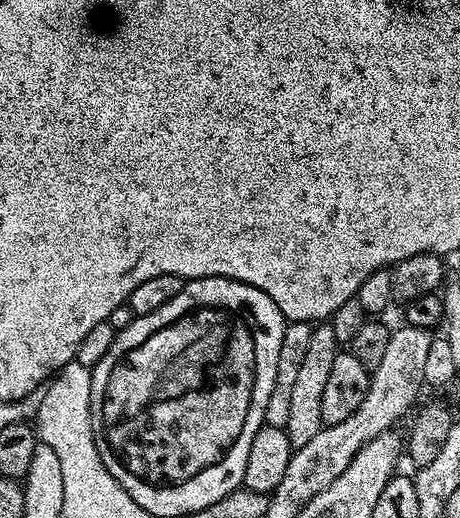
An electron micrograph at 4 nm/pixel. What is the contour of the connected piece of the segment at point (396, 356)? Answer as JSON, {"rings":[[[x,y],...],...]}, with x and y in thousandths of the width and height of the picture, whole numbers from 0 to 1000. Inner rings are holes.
{"rings":[[[874,627],[867,639],[850,637],[848,656],[826,705],[817,705],[804,716],[800,759],[791,774],[783,774],[783,790],[774,790],[765,805],[757,805],[757,828],[774,824],[774,832],[796,832],[796,836],[817,832],[830,797],[835,797],[835,820],[854,826],[863,819],[863,809],[878,807],[883,792],[891,784],[898,788],[911,776],[909,761],[922,755],[922,703],[930,697],[930,666],[937,653],[937,641],[922,631]]]}

